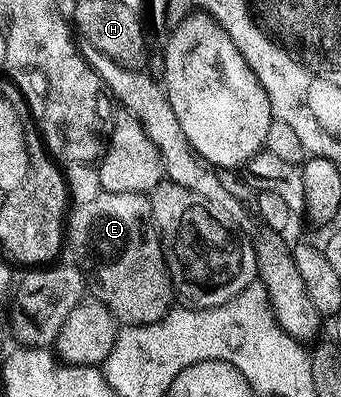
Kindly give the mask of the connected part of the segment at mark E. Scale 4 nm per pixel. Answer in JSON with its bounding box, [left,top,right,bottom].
[67,190,175,327]

